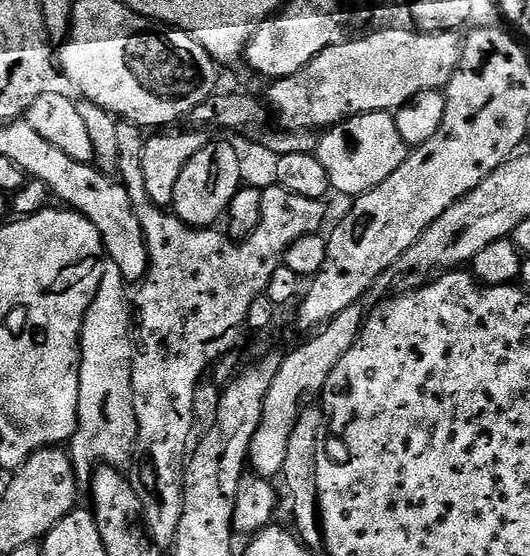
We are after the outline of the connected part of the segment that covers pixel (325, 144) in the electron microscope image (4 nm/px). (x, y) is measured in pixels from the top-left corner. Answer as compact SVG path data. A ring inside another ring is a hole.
M390 112L350 117L340 125L332 125L317 141L317 156L321 167L325 167L332 190L339 195L347 189L360 189L368 193L389 179L389 175L393 175L401 163L405 163L408 152L409 147L401 139L401 131L397 131L397 123Z

